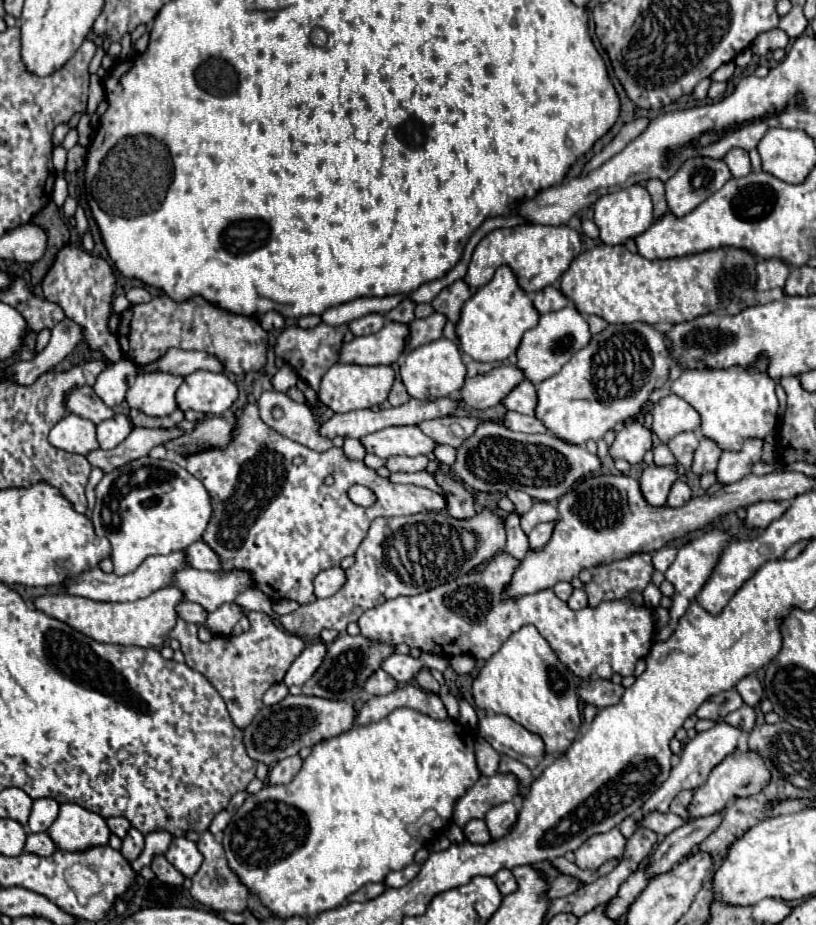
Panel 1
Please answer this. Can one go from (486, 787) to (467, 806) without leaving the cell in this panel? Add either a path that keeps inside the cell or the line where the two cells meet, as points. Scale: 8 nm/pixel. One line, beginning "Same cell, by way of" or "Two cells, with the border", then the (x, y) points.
Same cell, by way of (467, 802)

